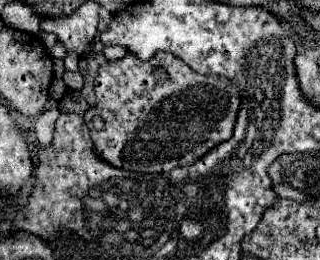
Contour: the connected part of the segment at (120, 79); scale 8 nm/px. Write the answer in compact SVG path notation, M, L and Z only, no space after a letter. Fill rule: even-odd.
M157 51L149 61L141 61L133 53L105 61L95 77L95 95L95 109L85 113L95 153L111 167L139 173L163 173L195 163L233 135L241 109L237 81L201 75L169 51ZM157 67L165 69L167 79L155 77ZM93 117L105 121L103 131L93 127Z

